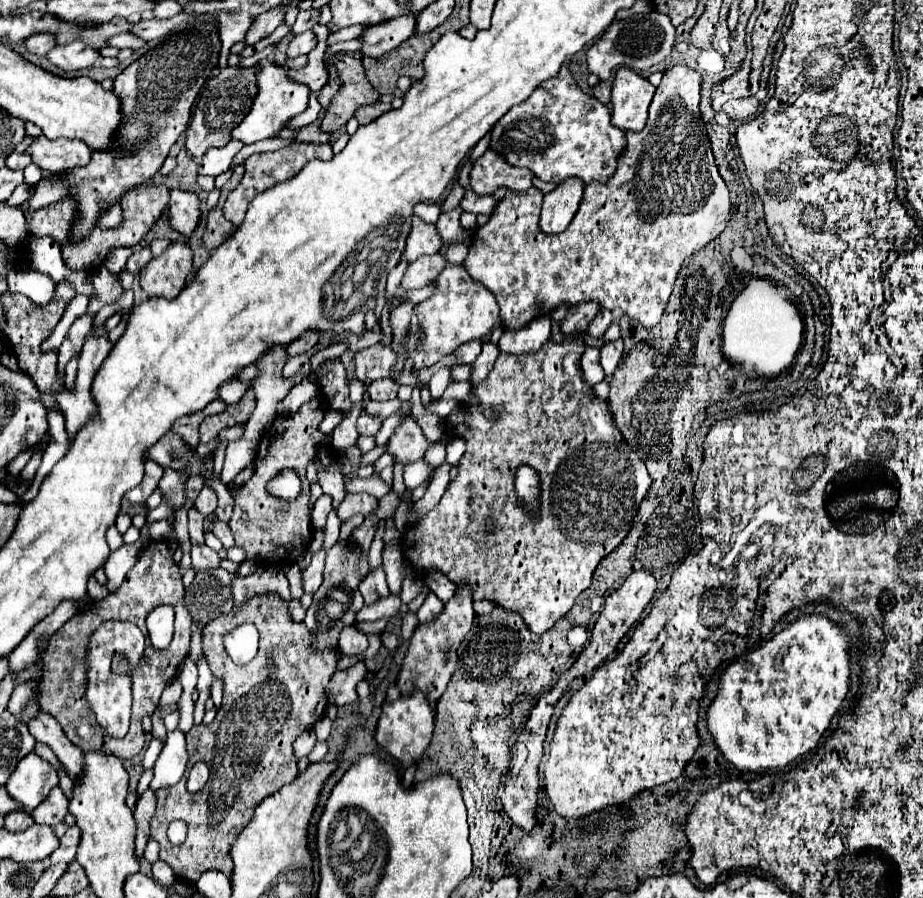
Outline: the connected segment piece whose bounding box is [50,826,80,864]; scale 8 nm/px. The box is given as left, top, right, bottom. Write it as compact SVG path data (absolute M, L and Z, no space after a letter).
M70 826L66 830L66 834L60 840L60 848L50 856L50 862L72 862L76 856L76 848L80 844L80 828L78 826Z

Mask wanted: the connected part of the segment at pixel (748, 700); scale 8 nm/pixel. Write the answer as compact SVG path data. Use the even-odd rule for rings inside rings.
M812 614L800 616L776 634L762 648L734 662L720 680L718 696L708 708L708 728L724 758L740 771L783 770L798 756L816 748L822 734L830 726L832 716L840 710L850 682L850 646L846 632L828 618Z

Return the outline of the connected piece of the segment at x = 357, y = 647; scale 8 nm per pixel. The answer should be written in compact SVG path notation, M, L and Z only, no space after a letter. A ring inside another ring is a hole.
M354 624L352 626L346 626L346 630L340 632L338 648L340 648L340 654L346 654L346 656L362 654L368 648L366 634L362 634Z

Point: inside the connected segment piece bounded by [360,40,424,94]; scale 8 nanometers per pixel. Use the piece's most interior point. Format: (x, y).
(383, 73)

